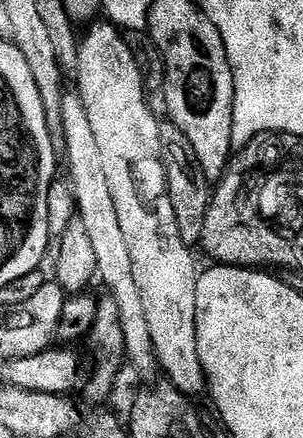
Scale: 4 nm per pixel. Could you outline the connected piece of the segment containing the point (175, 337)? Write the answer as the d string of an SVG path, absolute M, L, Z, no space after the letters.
M96 21L87 28L88 31L79 36L80 48L78 49L78 65L74 72L76 78L75 90L80 96L82 105L86 105L86 113L90 117L90 129L94 133L96 144L98 144L98 154L102 160L102 170L106 172L106 185L110 185L110 193L114 196L114 209L118 212L118 226L122 228L122 234L126 241L126 250L130 253L130 265L134 269L134 285L138 285L138 294L142 297L142 306L146 312L146 325L150 328L150 341L152 342L152 351L156 354L156 362L159 370L164 371L163 378L182 392L183 395L189 397L197 397L196 395L204 395L206 391L206 380L204 378L204 370L202 369L202 361L198 353L198 341L196 340L196 281L198 278L198 270L196 271L196 259L192 256L193 248L186 242L182 241L182 237L178 233L178 217L174 217L174 205L170 205L170 197L168 196L168 178L166 177L166 169L164 168L164 158L162 157L162 145L158 137L158 129L161 120L156 119L156 115L147 107L149 96L146 94L143 75L140 73L136 63L135 55L128 47L125 36L121 30L111 21Z

